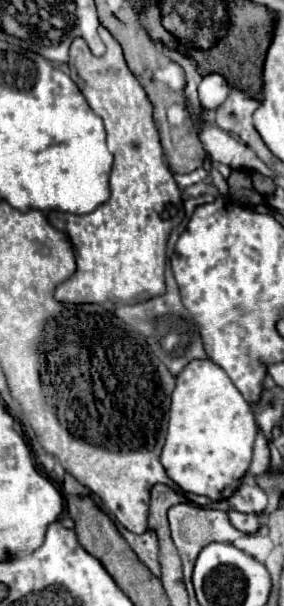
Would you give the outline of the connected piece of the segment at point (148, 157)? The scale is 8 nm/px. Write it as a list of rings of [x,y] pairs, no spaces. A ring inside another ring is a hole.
[[[100,26],[98,34],[102,42],[106,44],[106,54],[96,58],[88,44],[82,38],[76,38],[70,46],[70,78],[84,94],[86,102],[104,120],[106,134],[108,134],[108,148],[114,154],[114,166],[110,174],[110,198],[100,204],[90,214],[68,214],[68,212],[50,212],[48,220],[54,228],[60,230],[60,224],[64,224],[64,232],[68,234],[74,254],[76,254],[76,272],[72,278],[68,278],[64,284],[56,288],[54,298],[58,302],[74,302],[74,304],[102,304],[106,300],[124,302],[124,304],[136,304],[140,300],[148,300],[154,296],[164,294],[164,266],[166,266],[166,240],[174,226],[178,226],[184,220],[184,206],[182,206],[182,192],[178,190],[170,168],[164,162],[162,146],[158,140],[158,132],[152,122],[152,104],[140,86],[140,82],[134,78],[134,74],[128,70],[126,60],[122,56],[120,44],[114,40],[114,36]]]

